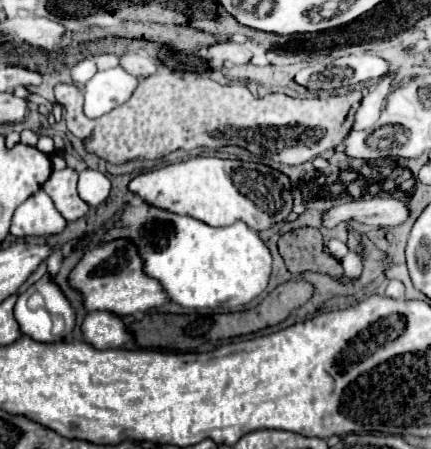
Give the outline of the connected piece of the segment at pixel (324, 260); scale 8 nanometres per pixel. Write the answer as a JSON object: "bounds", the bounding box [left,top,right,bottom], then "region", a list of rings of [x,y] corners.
{"bounds":[279,227,343,279],"region":[[[297,227],[279,237],[279,253],[291,273],[327,273],[333,279],[343,277],[341,263],[323,251],[319,229]]]}

